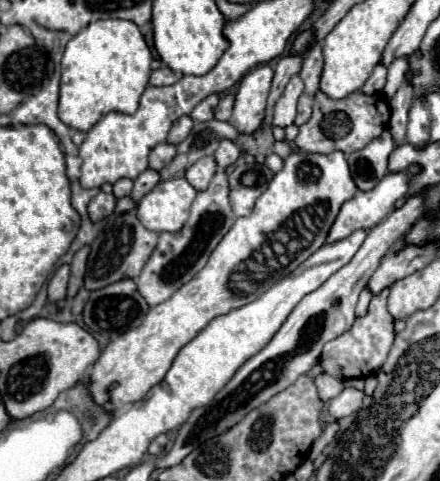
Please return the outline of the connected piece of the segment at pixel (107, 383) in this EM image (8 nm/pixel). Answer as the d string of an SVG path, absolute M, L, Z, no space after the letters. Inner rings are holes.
M343 152L289 154L283 170L273 176L267 190L255 202L253 212L235 220L233 228L213 250L205 268L169 300L153 306L141 326L111 338L89 372L87 388L93 402L109 416L115 416L127 404L139 402L161 382L159 378L169 370L177 350L193 340L213 318L257 300L317 252L325 244L341 204L353 198L355 192L357 186L349 174ZM305 164L313 168L311 182L301 178L301 168Z

